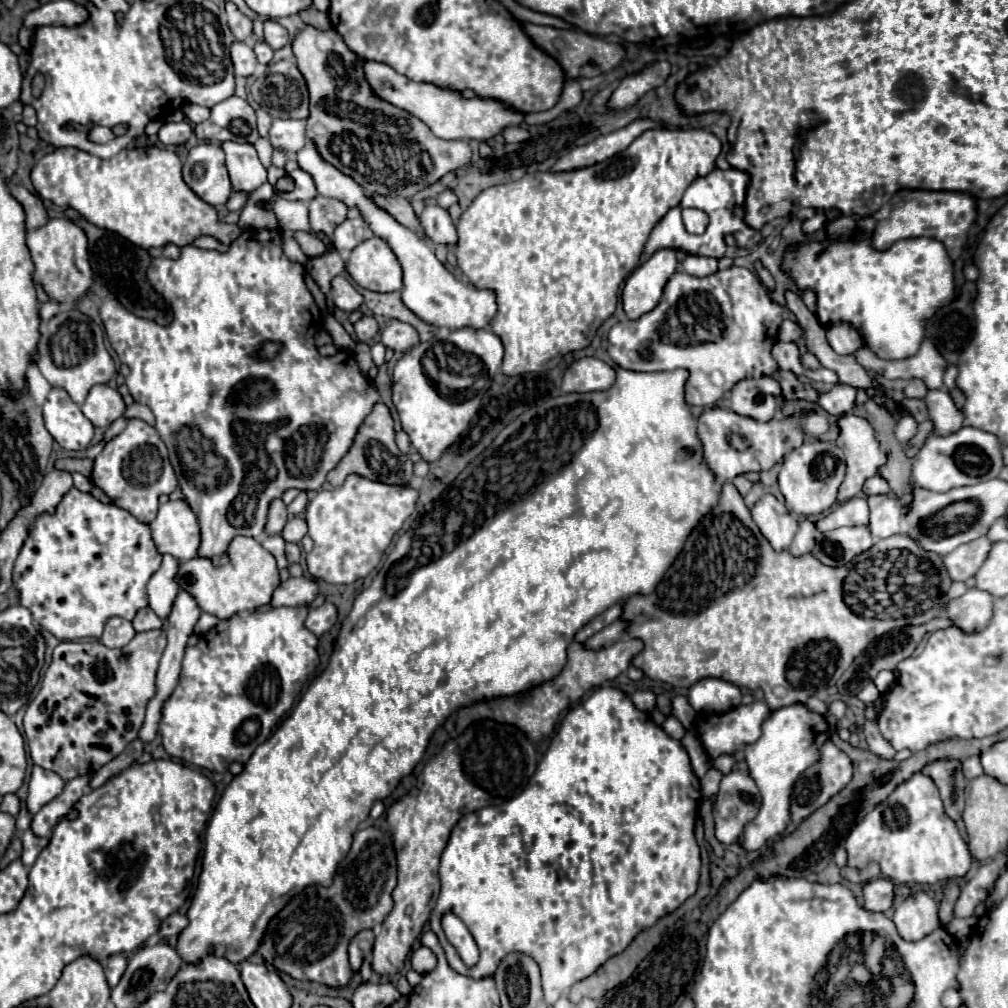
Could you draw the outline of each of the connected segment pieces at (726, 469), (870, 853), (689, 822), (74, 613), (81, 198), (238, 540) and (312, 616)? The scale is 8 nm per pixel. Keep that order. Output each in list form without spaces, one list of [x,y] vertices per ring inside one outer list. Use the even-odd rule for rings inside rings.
[[[708,408],[698,418],[698,438],[702,440],[702,456],[704,464],[714,472],[718,484],[724,484],[744,472],[762,472],[770,470],[784,454],[798,448],[804,440],[804,434],[798,426],[798,418],[784,418],[784,420],[770,420],[770,422],[756,422],[746,416],[738,416],[732,410],[724,408]]]
[[[916,772],[912,778],[902,782],[882,804],[878,804],[870,814],[862,818],[862,822],[850,832],[846,840],[846,852],[850,868],[864,870],[870,862],[876,862],[884,878],[902,884],[934,884],[938,880],[958,878],[970,870],[972,862],[966,842],[962,840],[956,824],[946,816],[942,808],[936,784],[922,772]]]
[[[596,688],[588,698],[584,698],[576,708],[572,708],[564,716],[560,730],[550,742],[548,752],[544,754],[542,762],[538,764],[534,776],[530,778],[526,790],[520,796],[500,806],[488,806],[488,808],[482,808],[480,812],[476,810],[472,814],[464,814],[460,822],[454,826],[448,846],[444,848],[442,858],[440,858],[440,886],[442,888],[436,900],[436,908],[432,910],[432,916],[430,916],[432,932],[440,938],[440,944],[446,952],[450,968],[456,970],[458,974],[466,974],[474,980],[482,980],[482,978],[494,976],[498,964],[502,962],[502,956],[508,956],[510,952],[526,952],[526,956],[530,956],[540,966],[546,1002],[554,1004],[576,982],[588,978],[606,960],[624,952],[638,932],[654,926],[662,916],[674,912],[680,904],[686,902],[686,898],[690,898],[696,892],[696,884],[700,876],[700,848],[694,838],[694,820],[698,814],[700,798],[702,798],[700,784],[692,772],[690,758],[686,750],[682,748],[682,744],[670,738],[660,726],[656,726],[648,714],[640,712],[622,690]],[[444,912],[454,912],[466,924],[466,928],[472,930],[472,936],[480,948],[480,960],[474,968],[466,968],[460,956],[456,954],[454,946],[446,940],[442,926],[440,926],[440,918]]]
[[[72,488],[52,516],[44,514],[34,522],[14,564],[14,588],[20,592],[20,604],[32,612],[34,622],[56,638],[100,638],[108,618],[120,616],[134,620],[136,612],[148,606],[146,584],[160,564],[162,556],[156,550],[146,524],[114,504],[102,504],[94,496]]]
[[[158,146],[124,148],[108,160],[78,148],[58,148],[34,166],[32,184],[40,198],[56,206],[74,208],[94,226],[116,232],[144,250],[166,244],[184,248],[200,236],[212,236],[230,246],[244,232],[238,224],[220,222],[216,208],[186,188],[178,154]]]
[[[236,536],[230,542],[228,554],[230,554],[230,562],[226,566],[216,568],[212,566],[208,558],[192,558],[188,562],[182,562],[176,574],[178,586],[190,592],[204,612],[220,620],[228,620],[230,616],[244,612],[244,610],[254,612],[260,606],[270,604],[274,588],[278,588],[280,584],[280,574],[278,574],[274,556],[266,552],[258,540]]]
[[[324,602],[320,608],[312,608],[308,618],[306,618],[306,628],[316,634],[322,636],[326,630],[330,630],[330,626],[336,622],[336,608],[328,602]]]

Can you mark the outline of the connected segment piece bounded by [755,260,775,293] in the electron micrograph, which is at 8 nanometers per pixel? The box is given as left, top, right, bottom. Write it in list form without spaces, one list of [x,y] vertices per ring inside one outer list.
[[[759,260],[755,262],[755,271],[761,282],[765,287],[767,287],[768,292],[772,293],[775,289],[775,281],[769,271],[763,267],[762,263]]]

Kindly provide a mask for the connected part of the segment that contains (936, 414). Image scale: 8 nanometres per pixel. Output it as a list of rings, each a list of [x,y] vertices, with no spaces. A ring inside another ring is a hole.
[[[930,390],[926,404],[938,436],[950,436],[950,432],[958,432],[964,426],[964,412],[954,404],[948,390]]]

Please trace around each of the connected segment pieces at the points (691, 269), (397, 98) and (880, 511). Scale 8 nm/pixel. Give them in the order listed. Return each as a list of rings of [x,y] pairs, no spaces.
[[[688,256],[682,264],[680,264],[680,270],[692,274],[692,276],[708,276],[708,274],[714,274],[718,270],[718,260],[710,260],[710,258],[704,258],[704,256]]]
[[[366,62],[364,64],[364,72],[366,72],[366,80],[370,82],[372,90],[384,98],[386,102],[414,114],[416,118],[420,118],[424,124],[428,124],[428,128],[444,140],[490,140],[496,134],[500,134],[500,130],[504,130],[506,126],[516,126],[524,122],[524,114],[516,112],[514,108],[506,106],[504,102],[498,100],[490,100],[490,98],[464,98],[460,92],[454,90],[444,90],[438,88],[434,84],[422,84],[422,82],[412,82],[406,76],[394,72],[394,68],[390,68],[388,64],[380,64],[380,62]]]
[[[868,496],[870,506],[870,532],[876,538],[888,538],[900,534],[902,506],[888,496]]]

